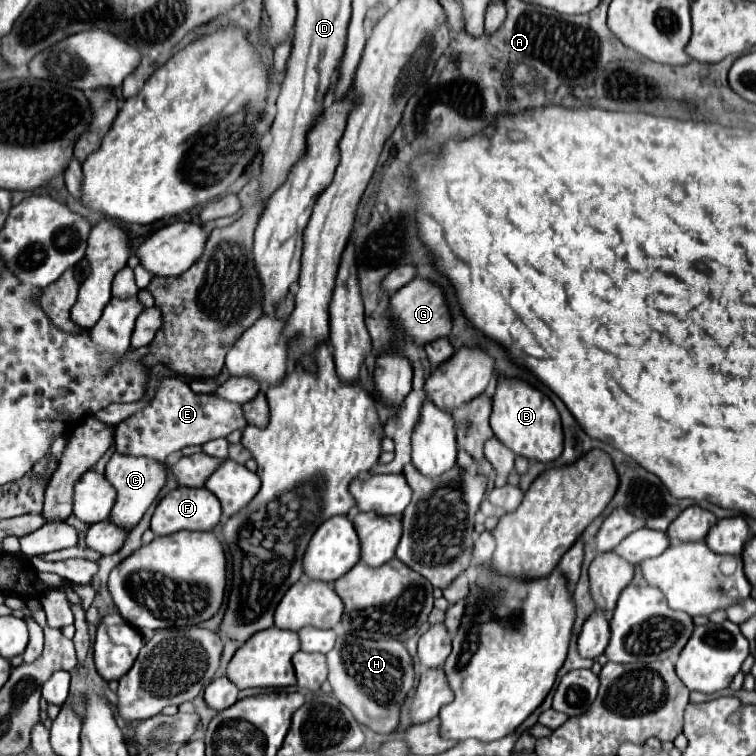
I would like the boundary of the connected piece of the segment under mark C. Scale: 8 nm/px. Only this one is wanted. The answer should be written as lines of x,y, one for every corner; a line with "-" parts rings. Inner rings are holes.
115,452
113,458
109,460
107,468
105,468
105,478
109,480
109,484
117,492
117,498
115,498
115,504
111,508
109,520
115,526
121,526
125,532
129,532
129,530
133,530
133,526
139,524
145,510
155,502
159,490
165,484
167,472
165,472
165,466
159,464
159,462
149,462
147,458
129,458
129,456
123,456
123,454

